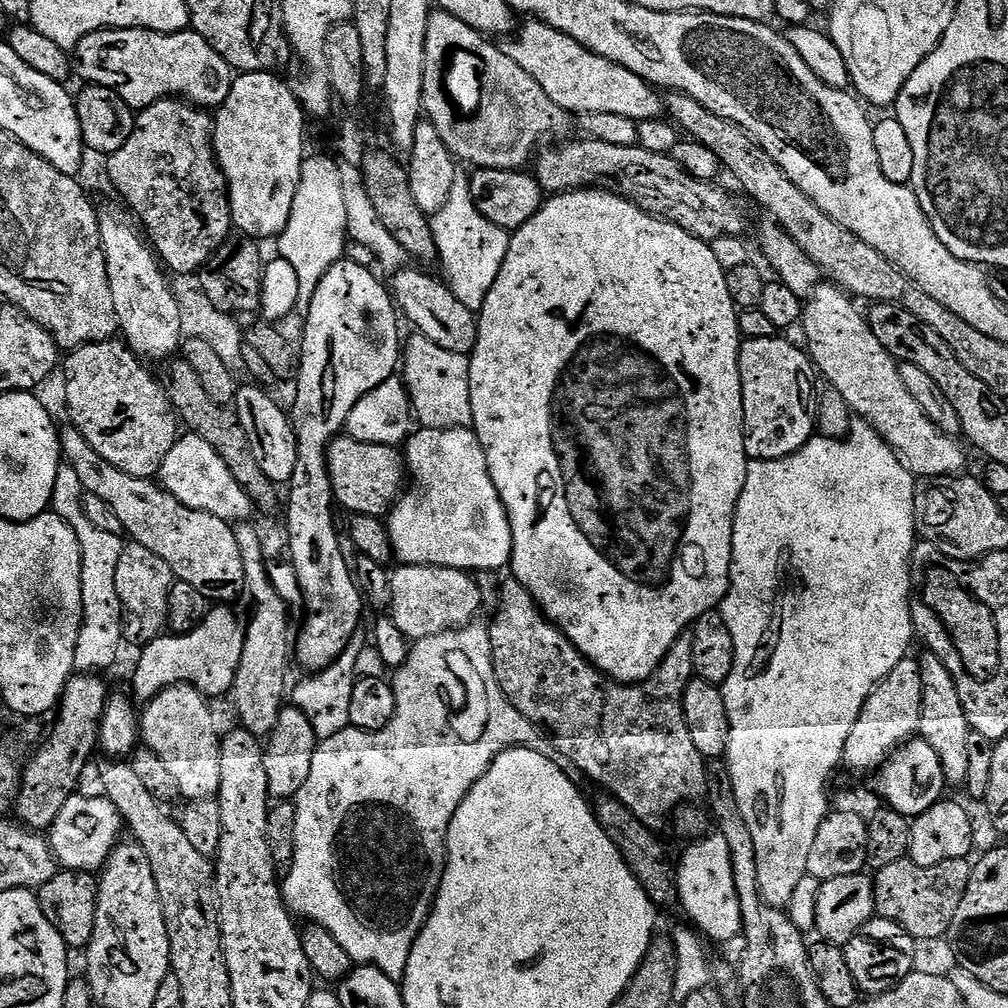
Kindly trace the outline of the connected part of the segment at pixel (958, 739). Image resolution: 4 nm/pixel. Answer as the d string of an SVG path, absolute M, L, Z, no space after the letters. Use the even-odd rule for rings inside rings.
M925 651L923 655L919 657L922 670L922 714L919 735L926 742L930 742L930 746L934 746L934 754L938 754L942 762L945 781L949 785L963 786L966 782L966 750L973 731L968 725L966 710L962 710L962 698L958 698L958 686L954 686L950 670L942 666L942 662L933 652Z

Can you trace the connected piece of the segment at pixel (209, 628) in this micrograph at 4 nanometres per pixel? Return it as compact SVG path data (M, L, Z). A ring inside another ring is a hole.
M213 607L206 619L188 632L161 634L143 645L139 649L140 661L136 664L136 673L132 676L131 695L137 701L147 702L170 686L189 683L205 698L227 697L232 691L238 662L242 662L245 625L241 621L239 624L235 614L224 608L227 607Z

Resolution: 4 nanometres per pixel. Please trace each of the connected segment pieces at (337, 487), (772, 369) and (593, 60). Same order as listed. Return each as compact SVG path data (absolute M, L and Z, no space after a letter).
M347 434L337 436L328 446L328 473L333 501L352 516L387 517L406 484L406 465L399 447L358 442Z
M779 335L770 338L745 339L740 345L740 377L742 378L742 406L744 407L744 445L749 461L753 460L777 460L794 454L814 435L814 412L810 405L814 400L814 365L811 356L803 347L791 344L788 340L780 340Z
M532 18L524 23L511 37L513 40L503 45L503 50L507 56L514 58L514 62L518 62L518 66L522 66L522 70L526 70L526 74L530 74L530 78L534 78L534 82L538 82L538 86L542 86L542 90L546 90L552 101L558 102L558 106L567 112L622 114L622 118L639 122L655 120L665 111L666 104L661 93L638 74L630 74L626 66L618 66L586 50L586 46L574 42L574 38L554 30L541 20Z

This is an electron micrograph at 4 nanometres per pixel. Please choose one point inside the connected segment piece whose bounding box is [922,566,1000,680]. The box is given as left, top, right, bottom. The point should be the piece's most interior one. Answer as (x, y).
(972, 626)

